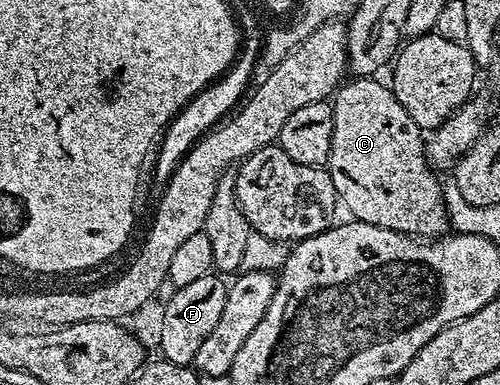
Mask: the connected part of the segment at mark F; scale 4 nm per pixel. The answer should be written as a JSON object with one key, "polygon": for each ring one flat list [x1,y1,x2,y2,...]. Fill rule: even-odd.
{"polygon":[[211,273,173,292,174,296,167,301,166,308,162,311,162,336,158,339,162,346,161,358,181,367,193,364,204,337,208,337,212,329,216,329,216,321,220,321,220,313,224,313,227,284,221,283,217,278,221,279,217,274]]}

